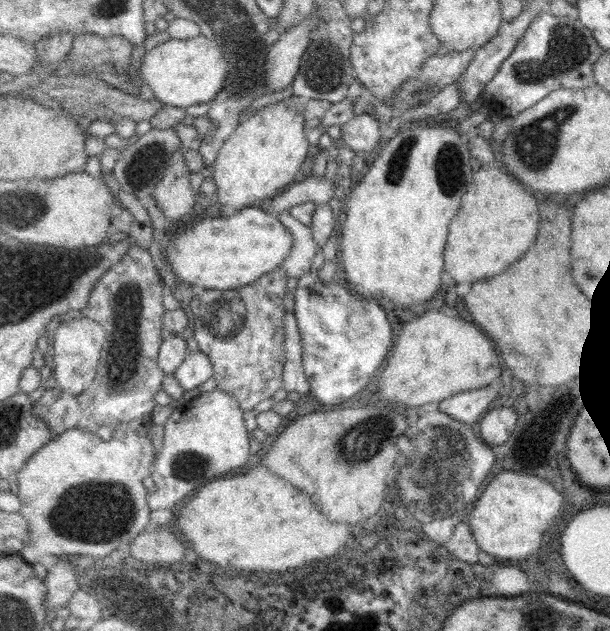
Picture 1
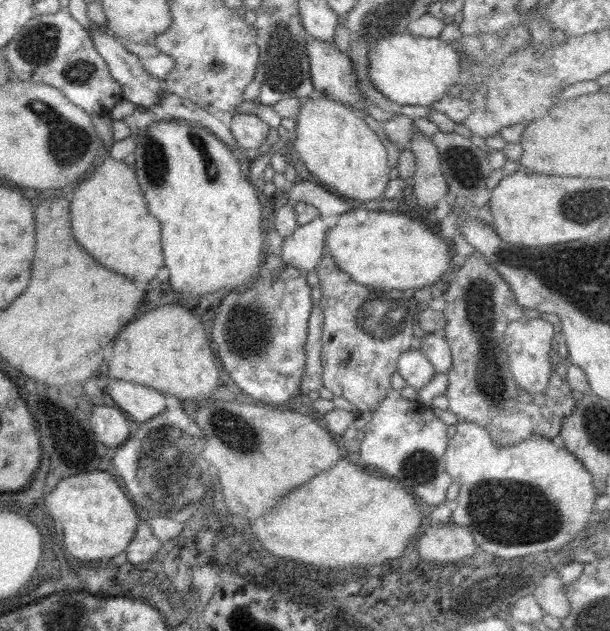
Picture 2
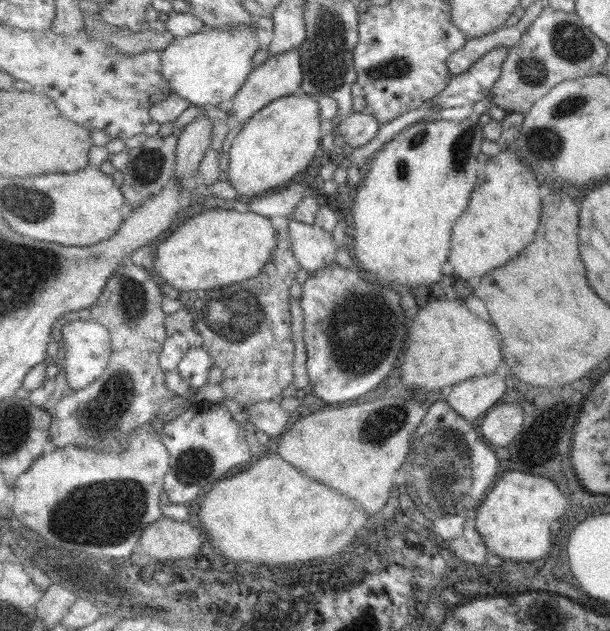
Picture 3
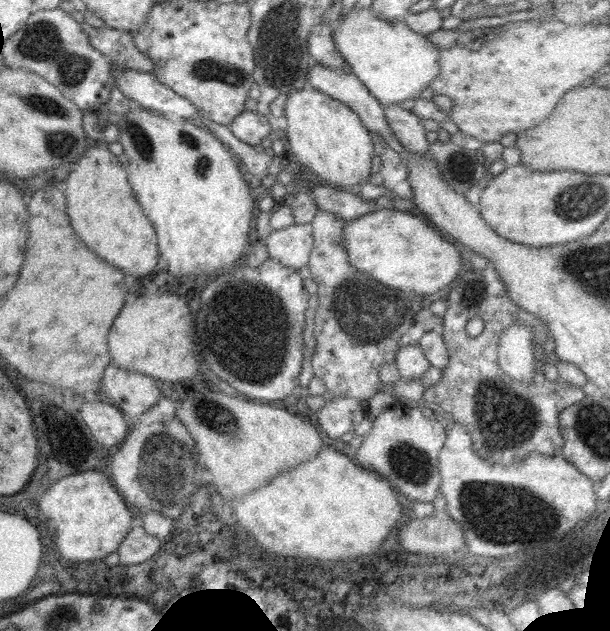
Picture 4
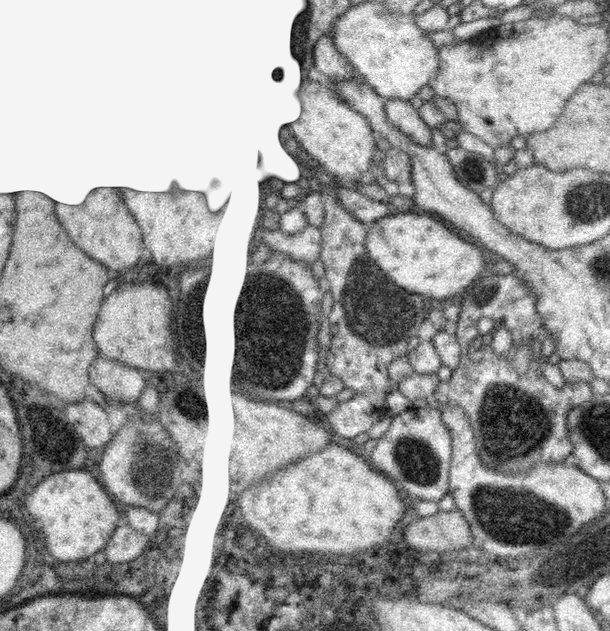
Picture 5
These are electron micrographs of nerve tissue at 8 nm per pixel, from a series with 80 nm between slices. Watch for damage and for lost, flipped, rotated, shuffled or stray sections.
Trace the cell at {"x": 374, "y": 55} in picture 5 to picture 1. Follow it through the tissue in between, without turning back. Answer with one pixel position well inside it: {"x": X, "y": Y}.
{"x": 187, "y": 73}

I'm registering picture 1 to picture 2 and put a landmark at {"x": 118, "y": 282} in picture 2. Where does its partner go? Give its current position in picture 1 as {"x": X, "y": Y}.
{"x": 491, "y": 282}

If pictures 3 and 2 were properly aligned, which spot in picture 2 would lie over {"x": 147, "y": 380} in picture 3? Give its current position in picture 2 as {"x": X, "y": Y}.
{"x": 462, "y": 380}

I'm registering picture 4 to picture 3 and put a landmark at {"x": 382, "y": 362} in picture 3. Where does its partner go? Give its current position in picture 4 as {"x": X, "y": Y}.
{"x": 227, "y": 362}

